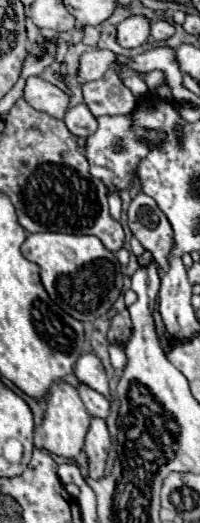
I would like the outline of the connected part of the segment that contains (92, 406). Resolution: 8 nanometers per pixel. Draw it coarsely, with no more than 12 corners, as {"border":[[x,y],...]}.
{"border":[[86,384],[78,386],[86,410],[108,418],[110,402]]}

